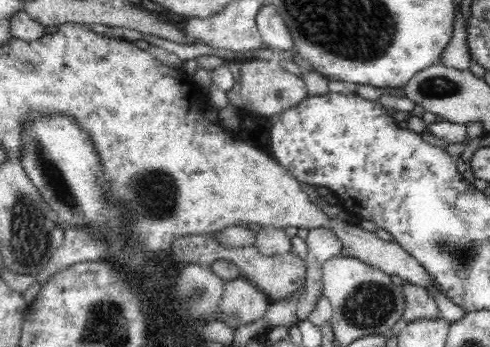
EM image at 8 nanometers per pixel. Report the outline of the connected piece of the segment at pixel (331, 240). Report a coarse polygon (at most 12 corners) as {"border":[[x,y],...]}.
{"border":[[331,227],[310,228],[307,276],[297,301],[297,323],[323,295],[322,266],[341,255],[342,240]]}

